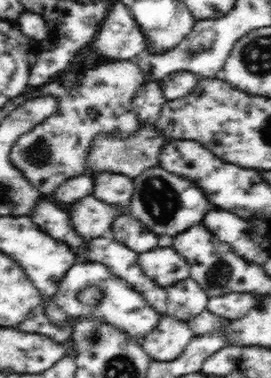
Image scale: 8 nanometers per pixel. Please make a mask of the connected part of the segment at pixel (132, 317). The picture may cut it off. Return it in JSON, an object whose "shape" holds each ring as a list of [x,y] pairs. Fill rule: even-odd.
{"shape":[[[77,262],[58,282],[57,291],[52,295],[57,306],[70,319],[77,316],[98,316],[104,323],[111,323],[120,330],[140,340],[160,323],[162,314],[146,300],[142,293],[126,285],[126,281],[114,276],[102,263]]]}

